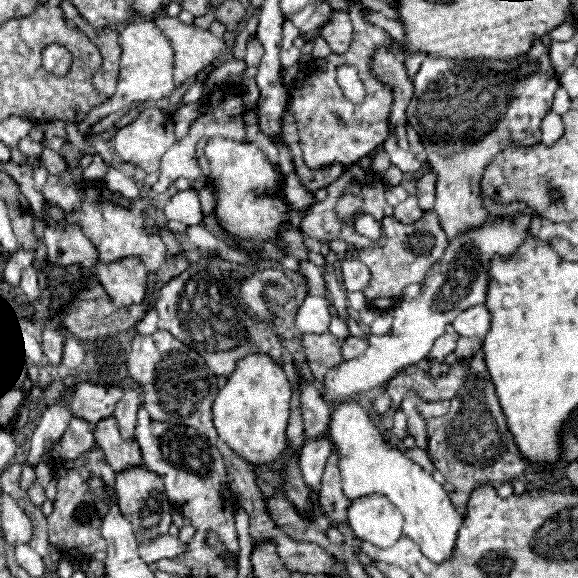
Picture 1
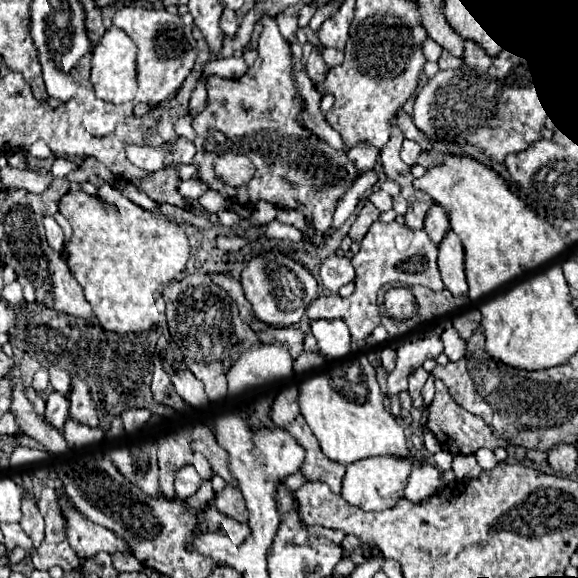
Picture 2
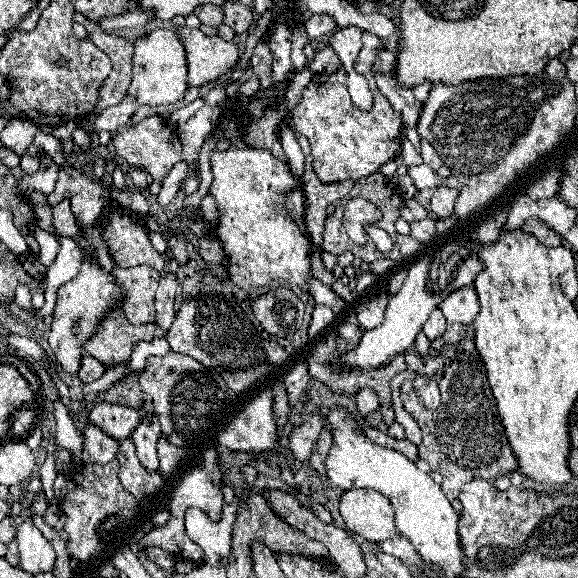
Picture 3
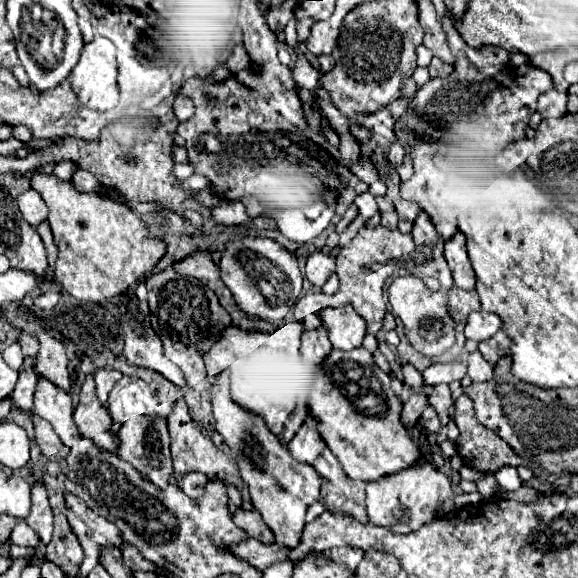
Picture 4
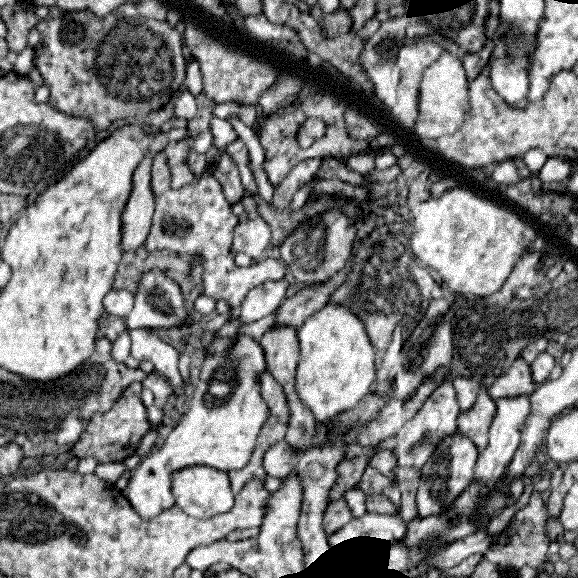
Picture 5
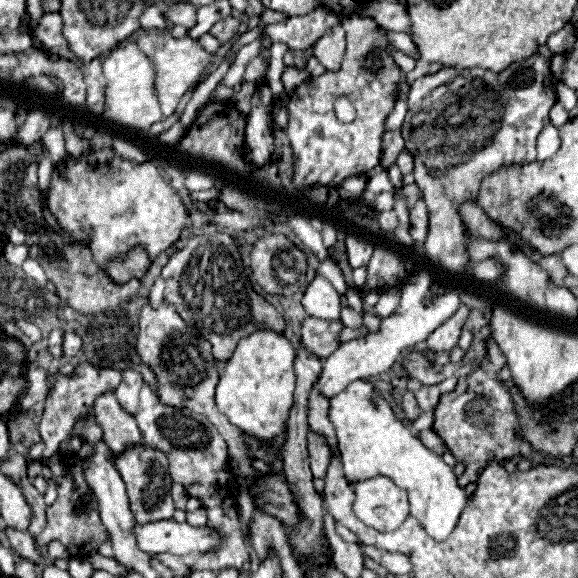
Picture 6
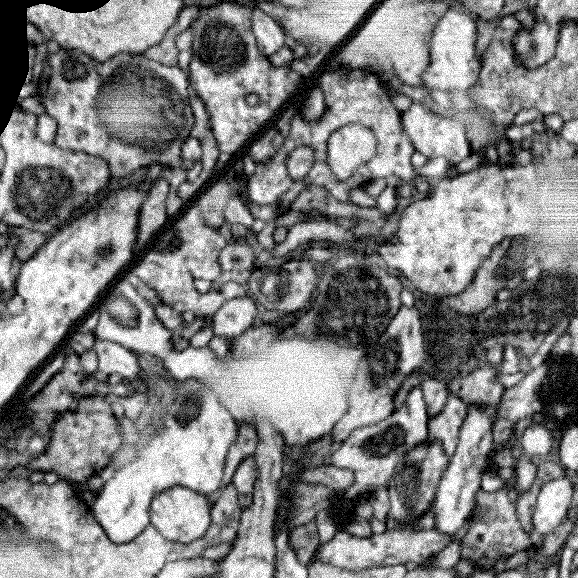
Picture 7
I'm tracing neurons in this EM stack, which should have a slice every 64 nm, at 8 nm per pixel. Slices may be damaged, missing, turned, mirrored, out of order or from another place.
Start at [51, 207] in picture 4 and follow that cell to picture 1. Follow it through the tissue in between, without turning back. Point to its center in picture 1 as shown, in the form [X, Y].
[117, 225]

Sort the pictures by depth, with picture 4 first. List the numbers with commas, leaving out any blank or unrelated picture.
4, 2, 5, 7, 6, 1, 3

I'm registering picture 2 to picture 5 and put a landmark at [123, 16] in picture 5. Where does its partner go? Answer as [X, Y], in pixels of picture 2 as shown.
[474, 61]

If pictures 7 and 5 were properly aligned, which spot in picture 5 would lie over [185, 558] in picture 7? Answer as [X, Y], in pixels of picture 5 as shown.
[209, 538]

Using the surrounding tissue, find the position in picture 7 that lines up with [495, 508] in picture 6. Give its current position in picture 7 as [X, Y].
[62, 519]

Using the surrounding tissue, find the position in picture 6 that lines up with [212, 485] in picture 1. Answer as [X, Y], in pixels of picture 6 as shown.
[217, 469]

